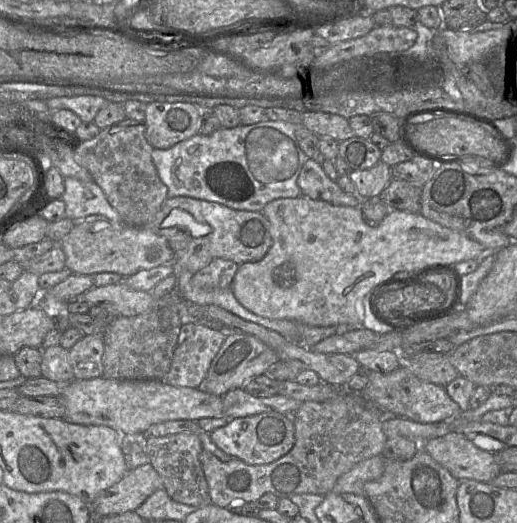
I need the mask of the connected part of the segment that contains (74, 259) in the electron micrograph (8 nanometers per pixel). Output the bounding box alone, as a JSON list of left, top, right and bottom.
[60,215,174,277]

